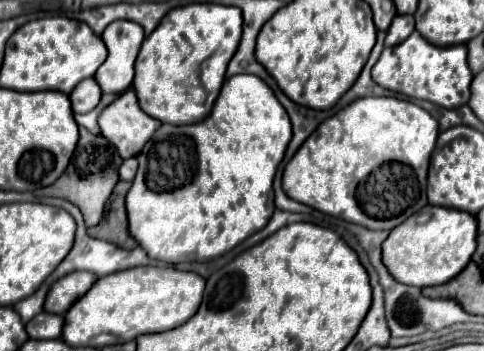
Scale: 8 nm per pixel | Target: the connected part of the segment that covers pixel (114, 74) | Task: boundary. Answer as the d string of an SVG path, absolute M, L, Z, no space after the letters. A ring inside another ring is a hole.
M114 21L102 33L108 47L108 59L96 71L96 81L102 93L122 93L132 85L134 61L144 41L144 31L138 23Z

